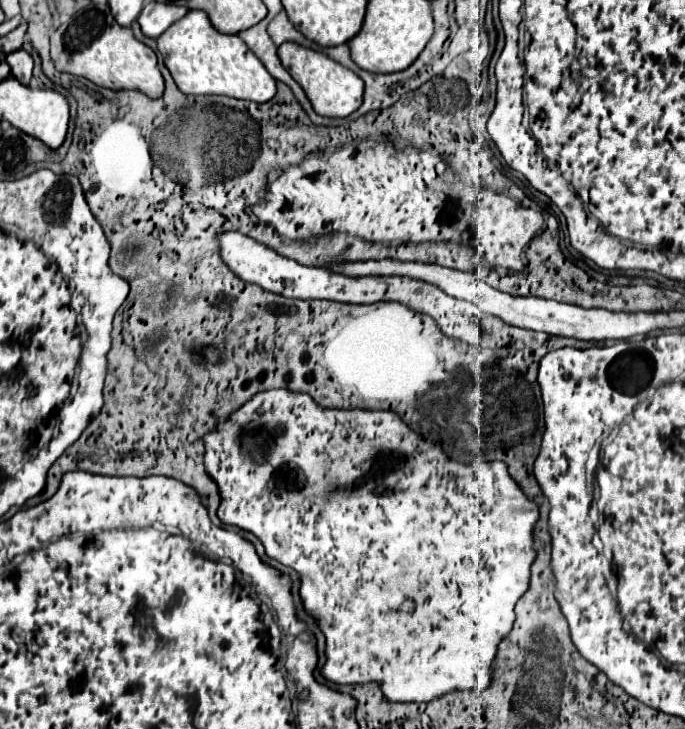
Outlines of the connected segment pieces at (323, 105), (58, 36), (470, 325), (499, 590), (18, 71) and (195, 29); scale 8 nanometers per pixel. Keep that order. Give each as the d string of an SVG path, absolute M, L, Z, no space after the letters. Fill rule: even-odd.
M288 41L278 47L278 57L282 65L292 73L292 77L306 89L308 99L312 101L312 107L316 109L316 113L326 117L348 117L362 105L362 99L364 99L362 79L348 67L330 59L328 55Z
M88 5L82 13L72 17L72 23L60 25L50 37L50 53L58 71L84 77L100 87L114 91L136 89L154 99L164 93L164 79L156 67L156 53L140 43L130 27L118 25L110 7L98 9Z
M234 231L220 235L218 241L220 241L222 259L228 263L228 267L240 279L248 283L256 283L264 287L266 291L280 293L290 299L328 299L328 301L358 303L358 305L378 303L378 301L398 301L418 313L426 313L432 319L436 319L442 333L446 333L448 337L458 337L472 345L480 343L480 321L478 321L478 315L470 311L470 303L446 295L442 289L438 289L432 283L416 281L412 277L382 277L382 275L348 277L342 273L332 273L328 269L304 267L296 263L294 259L286 259L278 255L276 251L272 251L270 247Z
M268 389L268 391L256 393L256 395L254 395L250 401L246 401L240 409L236 409L226 421L218 423L218 427L216 427L214 431L210 431L210 433L204 437L204 441L206 441L204 467L206 467L206 473L210 475L210 479L216 481L218 491L220 491L220 499L222 499L222 501L220 501L220 507L218 507L218 517L220 517L220 521L222 521L224 525L236 525L236 527L240 527L240 529L244 529L244 531L254 533L254 535L262 541L262 545L264 545L264 549L266 549L266 555L268 555L270 559L274 559L274 561L278 561L278 563L282 563L282 565L286 565L286 567L292 567L292 569L300 575L300 597L302 597L302 603L304 603L306 611L315 618L318 627L322 629L322 633L326 635L326 665L324 665L322 671L320 671L324 679L332 681L332 683L340 683L340 685L342 685L342 683L348 683L348 685L380 683L380 691L384 693L384 701L388 701L388 703L430 703L430 701L434 701L434 699L438 699L438 697L442 697L442 695L446 695L446 693L452 693L452 691L486 689L488 685L492 685L492 671L494 671L494 669L492 669L492 661L496 661L498 645L500 645L500 641L512 631L512 625L514 625L514 619L516 619L516 613L514 613L516 601L528 591L530 567L532 567L532 561L536 559L536 549L534 549L534 525L536 525L536 521L540 519L538 505L526 497L526 493L520 489L520 485L518 485L516 481L512 481L512 475L510 475L510 471L508 471L508 465L504 465L504 461L478 461L478 463L472 463L472 465L468 465L468 463L458 463L458 461L450 459L450 457L444 453L442 447L438 447L438 445L426 441L420 433L416 433L414 429L410 429L410 427L400 419L400 415L396 415L396 413L392 413L392 411L328 409L328 407L320 407L308 393L294 393L294 391L290 391L290 389ZM250 421L260 421L260 423L264 423L264 425L268 427L270 435L274 437L274 447L268 451L266 463L262 463L262 465L256 465L254 459L246 457L246 455L242 453L242 449L240 449L238 435L240 435L242 427L244 427L246 423L250 423ZM474 517L482 517L482 521L488 525L488 531L490 531L490 533L496 531L496 543L492 543L492 541L488 539L488 531L486 531L486 529L480 529L480 531L474 529ZM406 599L414 599L414 601L416 601L416 605L418 605L418 607L416 607L416 613L404 613L404 611L400 611L400 605L402 605Z
M18 49L8 55L8 65L12 69L12 77L16 77L22 85L28 85L32 79L32 69L34 69L34 59L30 53L24 49Z
M188 11L186 17L176 21L158 37L158 51L164 55L164 63L170 69L176 85L186 95L226 95L234 99L248 99L254 103L266 103L276 95L276 79L260 65L248 45L238 35L224 35L216 31L204 11Z

